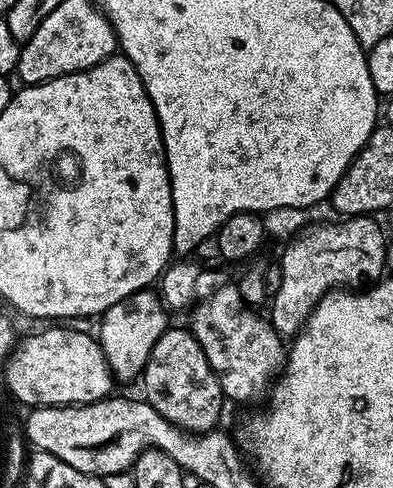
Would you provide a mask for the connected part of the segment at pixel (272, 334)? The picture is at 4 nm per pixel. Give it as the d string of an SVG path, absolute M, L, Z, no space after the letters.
M236 285L217 286L215 293L191 308L191 315L192 336L202 345L202 353L206 353L206 361L222 385L225 400L248 403L255 395L263 396L286 363L286 343L277 335L271 318L263 319L249 307Z

